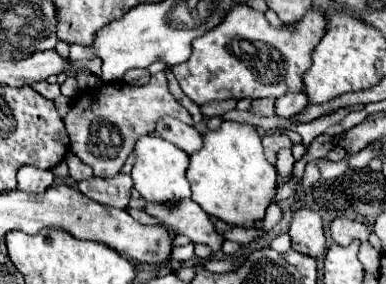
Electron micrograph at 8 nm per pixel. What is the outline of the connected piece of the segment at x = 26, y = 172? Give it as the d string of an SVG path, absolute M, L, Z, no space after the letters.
M22 166L18 170L18 190L40 194L54 184L52 170L38 170L36 166Z

